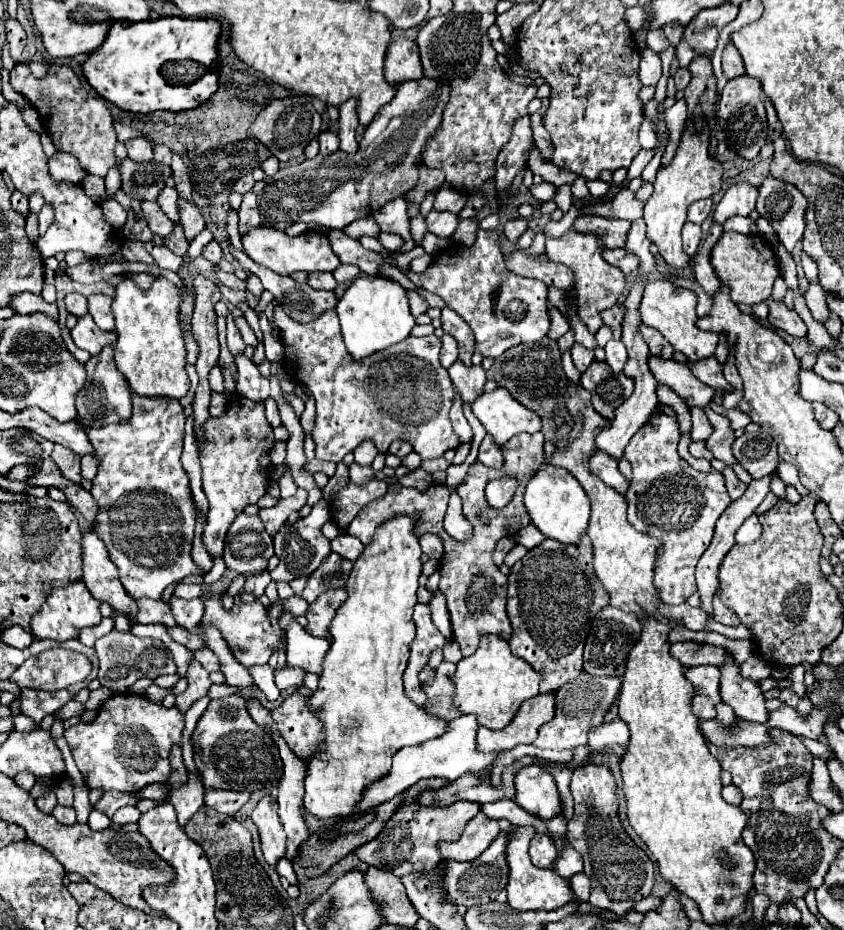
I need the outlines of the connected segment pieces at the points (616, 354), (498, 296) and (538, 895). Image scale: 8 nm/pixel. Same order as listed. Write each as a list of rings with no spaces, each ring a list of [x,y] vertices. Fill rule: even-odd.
[[[616,339],[608,341],[604,351],[606,351],[606,363],[608,363],[608,367],[612,371],[616,371],[616,373],[622,371],[624,363],[626,363],[626,357],[628,357],[626,355],[626,347],[622,345],[622,341],[616,341]]]
[[[480,229],[472,247],[452,243],[446,247],[432,265],[422,273],[404,271],[404,275],[422,289],[444,299],[474,331],[476,351],[484,357],[498,357],[506,349],[538,341],[548,333],[550,317],[546,311],[546,285],[542,281],[518,277],[504,265],[500,235],[496,231]]]
[[[514,827],[510,831],[510,839],[506,843],[506,861],[510,867],[506,891],[508,891],[508,903],[516,911],[530,911],[530,909],[552,911],[552,909],[566,905],[566,901],[576,899],[568,887],[568,881],[564,881],[560,875],[556,875],[556,871],[538,869],[536,865],[532,865],[532,861],[528,857],[528,847],[530,847],[530,841],[534,835],[536,835],[534,827]]]

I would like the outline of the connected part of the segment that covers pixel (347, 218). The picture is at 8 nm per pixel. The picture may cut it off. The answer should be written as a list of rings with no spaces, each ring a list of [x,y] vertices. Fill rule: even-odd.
[[[428,77],[402,83],[394,99],[386,103],[364,129],[356,153],[350,155],[338,149],[326,157],[316,155],[300,165],[282,167],[276,175],[258,181],[252,191],[244,195],[240,205],[240,233],[258,225],[270,225],[284,231],[296,221],[320,223],[328,229],[344,229],[388,201],[402,197],[418,183],[416,165],[420,161],[420,151],[426,137],[440,125],[446,101],[446,83]]]

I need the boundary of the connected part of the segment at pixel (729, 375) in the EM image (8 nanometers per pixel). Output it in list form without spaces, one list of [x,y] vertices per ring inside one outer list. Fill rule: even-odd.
[[[730,351],[728,359],[726,359],[726,363],[724,363],[722,367],[724,367],[724,377],[726,377],[726,381],[728,381],[734,389],[740,389],[740,387],[742,387],[742,379],[740,379],[740,375],[738,375],[738,371],[736,371],[736,365],[734,365],[734,351]]]

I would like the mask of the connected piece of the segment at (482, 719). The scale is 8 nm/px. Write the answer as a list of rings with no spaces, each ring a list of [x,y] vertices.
[[[486,635],[484,645],[480,645],[474,655],[456,663],[456,673],[452,675],[456,687],[452,703],[460,713],[476,715],[480,725],[488,729],[504,729],[514,719],[520,705],[538,695],[538,681],[540,675],[526,661],[514,657],[506,641],[496,635]]]

